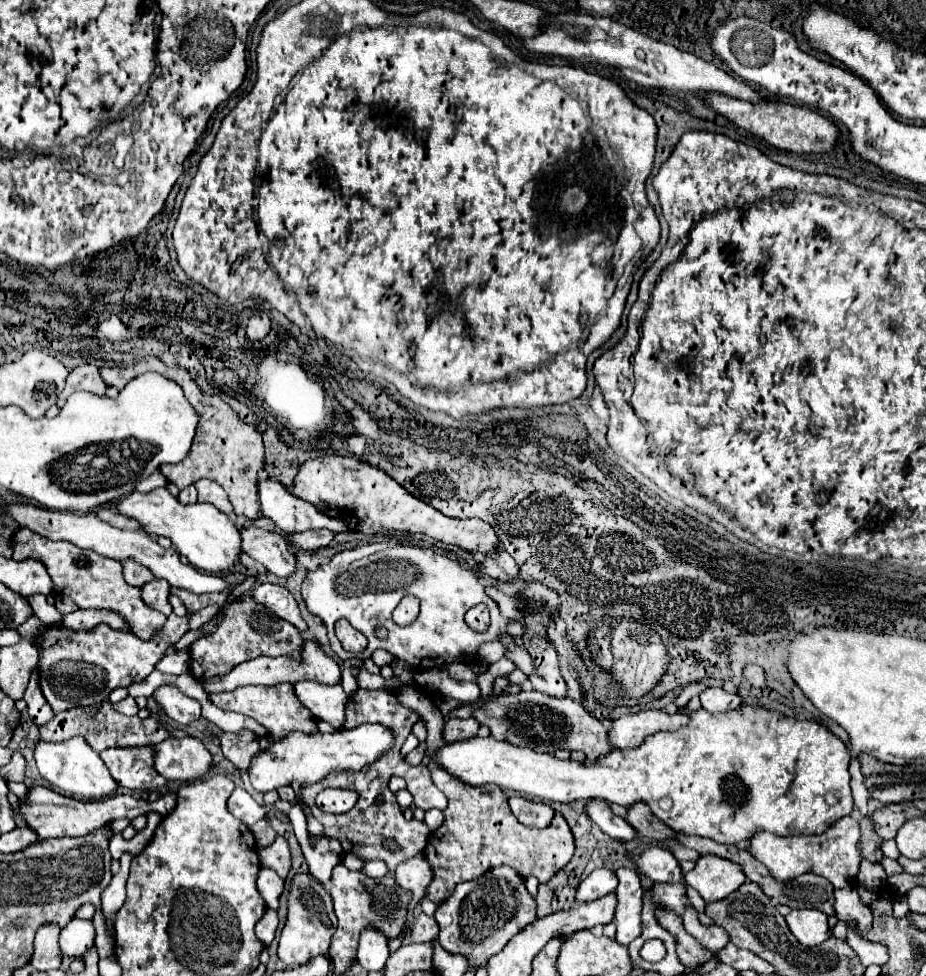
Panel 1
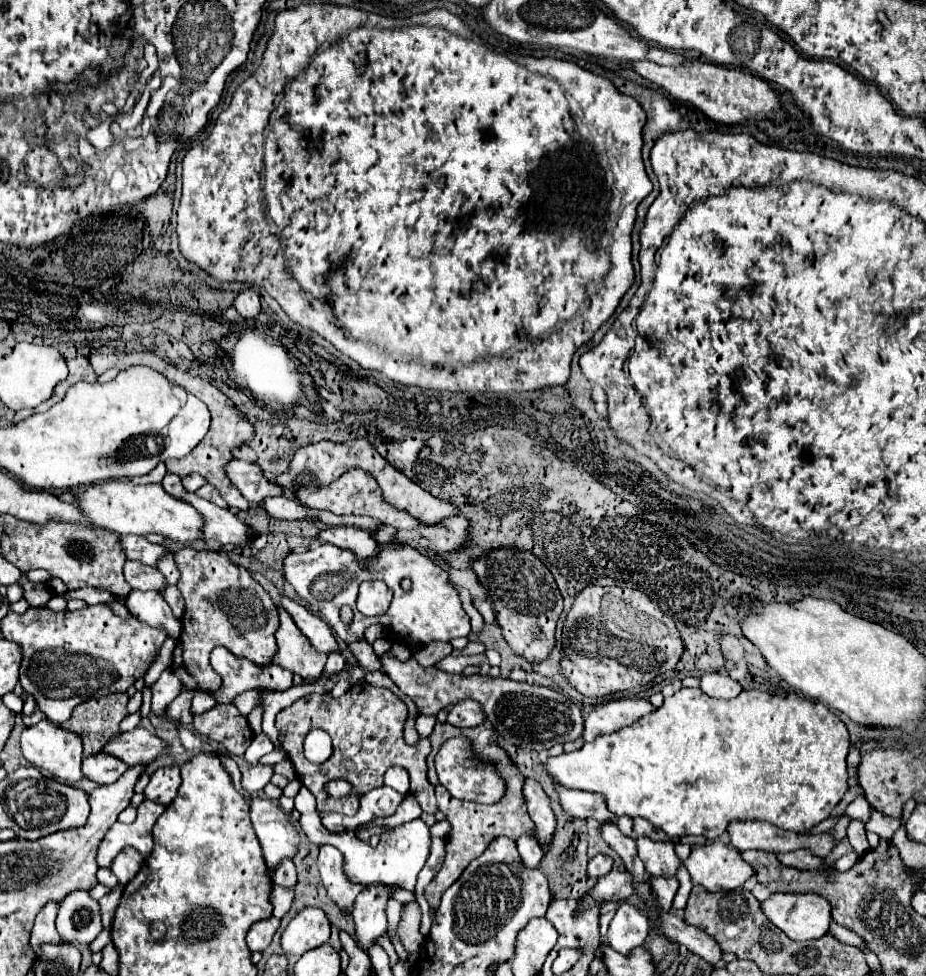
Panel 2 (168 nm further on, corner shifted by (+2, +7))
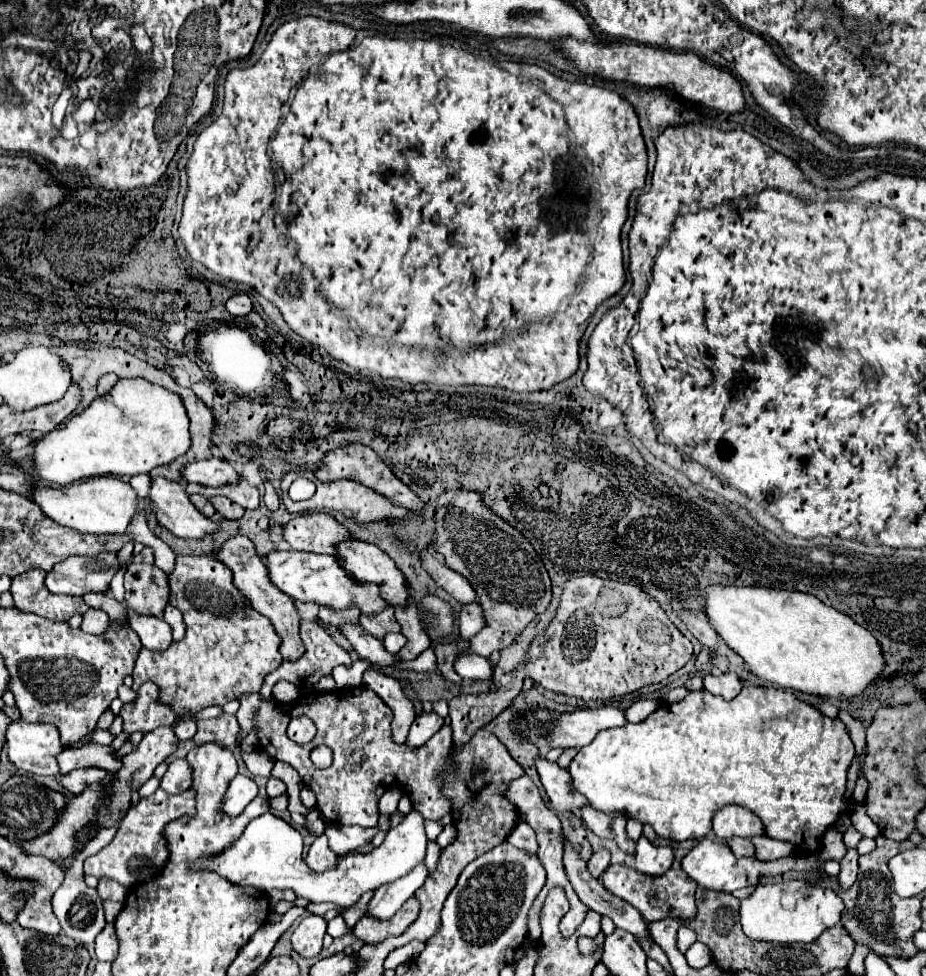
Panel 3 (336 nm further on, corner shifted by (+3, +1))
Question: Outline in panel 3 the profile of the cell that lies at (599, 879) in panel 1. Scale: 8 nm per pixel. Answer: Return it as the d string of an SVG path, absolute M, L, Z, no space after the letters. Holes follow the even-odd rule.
M602 849L602 851L596 851L592 857L590 857L590 861L588 861L588 871L592 873L592 877L602 877L602 873L606 871L606 867L610 865L610 853L606 851L606 849Z

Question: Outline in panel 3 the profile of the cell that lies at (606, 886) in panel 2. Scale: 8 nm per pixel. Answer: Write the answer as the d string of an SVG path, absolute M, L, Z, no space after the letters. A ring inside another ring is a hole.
M610 865L604 871L604 875L600 877L600 881L610 893L614 893L616 897L624 899L626 903L630 903L632 907L642 911L646 921L658 921L658 919L664 919L664 917L676 917L676 919L684 921L684 919L694 917L696 883L682 871L670 869L666 875L650 877L650 875L644 875L644 873L640 873L632 867L626 867L626 865Z

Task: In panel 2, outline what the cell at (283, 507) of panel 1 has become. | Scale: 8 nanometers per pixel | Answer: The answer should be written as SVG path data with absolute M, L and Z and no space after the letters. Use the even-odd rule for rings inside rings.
M231 459L225 469L231 483L241 491L241 495L251 503L261 503L267 495L281 495L281 487L267 481L255 463L245 463Z

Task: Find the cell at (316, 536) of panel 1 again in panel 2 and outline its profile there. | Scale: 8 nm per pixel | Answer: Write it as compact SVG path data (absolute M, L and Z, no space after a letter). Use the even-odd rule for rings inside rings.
M329 527L319 533L321 541L331 543L339 549L347 549L355 553L359 559L371 559L379 553L379 543L371 537L371 533L355 527Z

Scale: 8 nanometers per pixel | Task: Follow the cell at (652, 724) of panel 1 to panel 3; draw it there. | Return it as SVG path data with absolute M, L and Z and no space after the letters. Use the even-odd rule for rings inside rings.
M600 707L600 709L580 709L574 713L558 715L558 731L550 735L548 743L552 747L584 747L588 745L600 731L614 729L626 725L626 715L616 707Z

